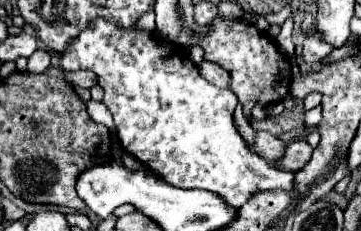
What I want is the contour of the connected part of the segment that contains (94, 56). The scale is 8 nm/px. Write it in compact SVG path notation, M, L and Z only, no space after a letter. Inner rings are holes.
M100 18L90 22L90 26L62 52L60 66L64 70L92 70L98 74L98 84L104 88L102 102L114 116L122 148L128 148L128 154L138 158L160 178L166 178L172 186L216 192L226 198L232 208L240 208L256 192L294 190L294 174L274 168L252 152L234 128L232 112L238 106L236 94L204 80L198 66L178 44L160 42L152 32L138 32L134 28L124 30Z

